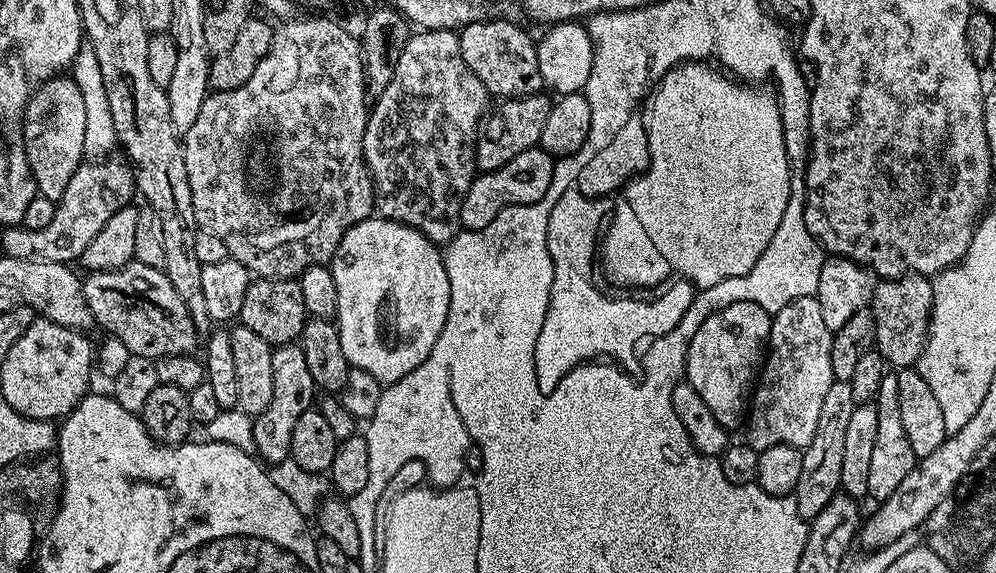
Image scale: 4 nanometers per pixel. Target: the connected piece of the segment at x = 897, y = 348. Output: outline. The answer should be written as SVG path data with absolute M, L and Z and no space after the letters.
M906 271L896 274L891 278L879 281L880 285L873 287L870 292L870 307L872 317L876 323L875 351L884 359L885 365L893 369L913 367L920 359L920 351L924 348L924 342L928 338L928 319L932 317L932 280L921 276L919 272Z

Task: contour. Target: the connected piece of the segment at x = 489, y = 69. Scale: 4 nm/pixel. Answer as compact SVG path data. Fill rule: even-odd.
M499 18L475 20L473 24L463 25L458 35L466 66L470 66L470 70L493 97L534 96L544 88L544 79L538 70L536 44L516 22Z

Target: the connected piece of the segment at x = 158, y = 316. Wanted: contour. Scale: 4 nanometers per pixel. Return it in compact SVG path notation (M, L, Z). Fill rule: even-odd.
M129 262L122 268L96 270L91 275L89 280L83 281L83 286L84 297L95 323L101 324L108 334L121 340L133 357L145 356L149 362L155 362L161 356L187 356L197 351L198 333L192 315L188 312L188 305L182 298L178 298L178 290L174 290L170 278L163 270Z

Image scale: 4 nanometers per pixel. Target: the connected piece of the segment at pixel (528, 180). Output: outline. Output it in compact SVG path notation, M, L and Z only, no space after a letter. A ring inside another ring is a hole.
M537 146L522 150L518 158L510 158L510 162L506 162L503 168L497 168L495 172L477 175L460 203L459 227L470 232L481 232L486 226L490 226L490 222L494 222L494 218L498 218L503 208L538 202L542 194L550 190L553 174L553 156Z

